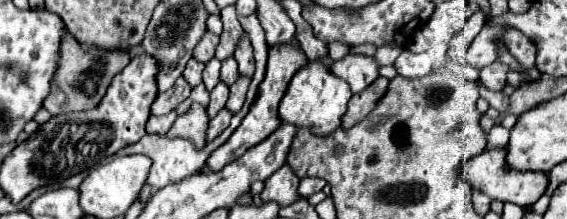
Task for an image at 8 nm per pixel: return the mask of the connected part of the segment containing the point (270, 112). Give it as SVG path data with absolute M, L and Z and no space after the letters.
M282 43L280 47L270 47L270 53L268 53L268 67L266 67L266 77L264 81L260 83L260 93L256 97L256 101L252 103L248 115L242 119L240 127L230 135L230 139L218 147L206 161L206 167L210 171L220 171L224 169L228 163L236 161L238 157L242 157L250 147L258 145L260 141L264 141L278 125L280 125L280 115L278 115L278 103L282 101L282 95L286 93L286 87L290 83L290 79L294 77L294 71L298 71L298 67L302 67L302 63L306 61L306 55L302 53L302 49L294 43L294 45L288 45L288 43Z

